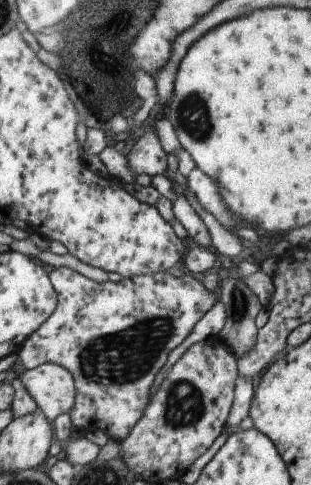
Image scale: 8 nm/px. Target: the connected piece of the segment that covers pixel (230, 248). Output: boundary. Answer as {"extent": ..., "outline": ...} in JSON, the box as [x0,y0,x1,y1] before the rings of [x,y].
{"extent":[189,193,244,255],"outline":[[[190,193],[189,200],[192,202],[192,205],[196,207],[196,211],[202,213],[204,221],[207,223],[210,233],[212,233],[214,248],[223,255],[238,255],[244,249],[241,239],[222,226],[222,223],[216,219],[216,215],[212,215],[212,213],[202,205],[202,201],[198,199],[196,193],[194,193],[194,195]]]}

